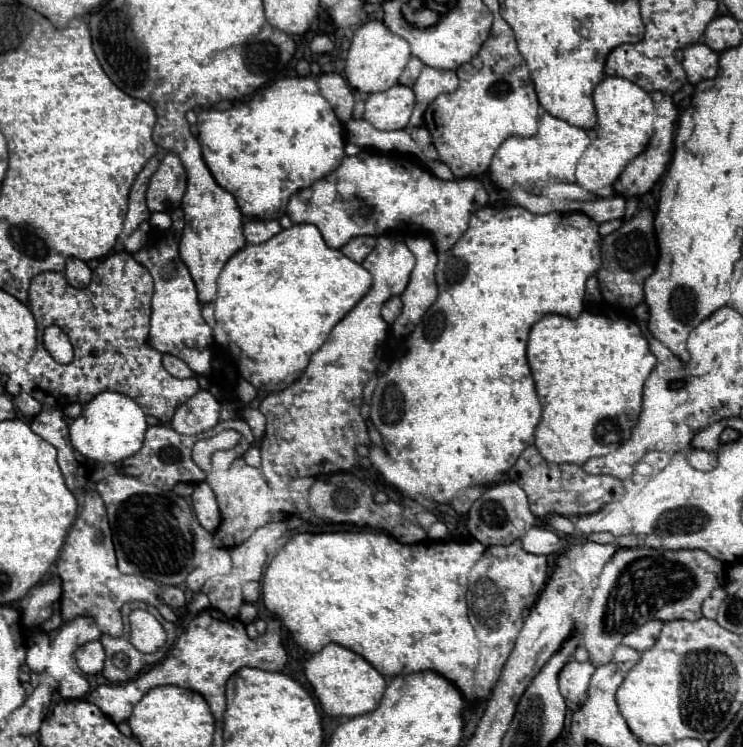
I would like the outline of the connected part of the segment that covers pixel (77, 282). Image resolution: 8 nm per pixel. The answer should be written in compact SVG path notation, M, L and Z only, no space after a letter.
M67 259L65 277L67 277L71 287L81 289L81 287L87 287L91 283L91 269L81 259Z

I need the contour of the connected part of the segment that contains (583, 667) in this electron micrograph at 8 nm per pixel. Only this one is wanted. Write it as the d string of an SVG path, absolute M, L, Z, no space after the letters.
M569 659L557 679L559 679L559 691L565 699L569 701L583 701L587 697L587 687L589 687L589 677L593 673L595 665L591 661L587 663L581 663L577 659Z

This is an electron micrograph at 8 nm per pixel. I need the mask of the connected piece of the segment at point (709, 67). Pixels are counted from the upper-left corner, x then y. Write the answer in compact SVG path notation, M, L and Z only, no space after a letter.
M697 43L697 45L691 45L691 47L685 47L683 49L683 67L687 71L687 81L689 85L697 85L699 81L703 79L713 79L719 71L717 67L717 53L711 51L707 45L703 43Z

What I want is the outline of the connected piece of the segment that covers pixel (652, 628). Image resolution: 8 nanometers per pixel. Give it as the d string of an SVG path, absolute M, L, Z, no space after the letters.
M649 621L633 631L629 631L623 639L621 639L621 645L627 645L627 647L633 647L637 651L647 651L649 647L653 647L659 631L661 631L661 621Z

